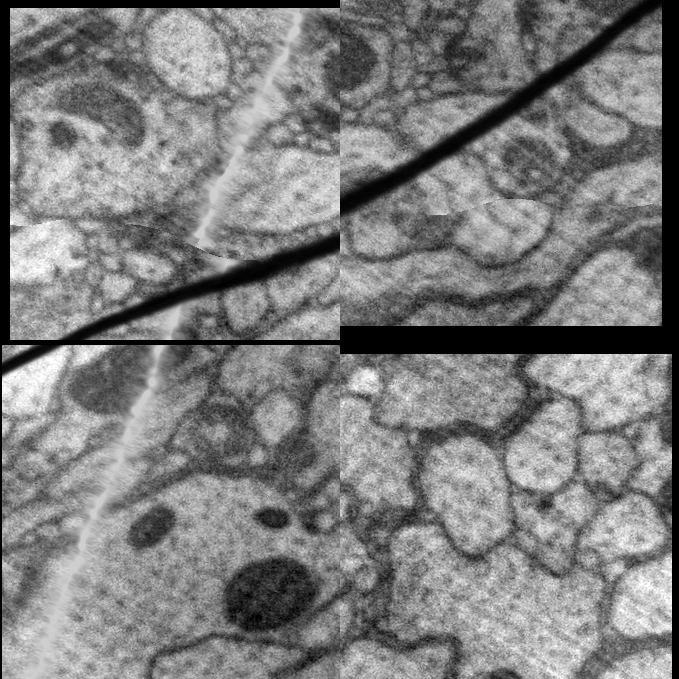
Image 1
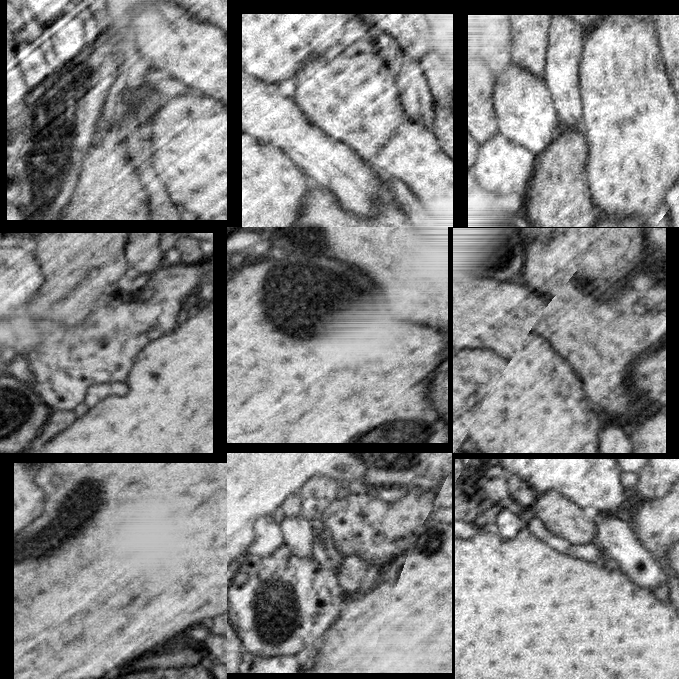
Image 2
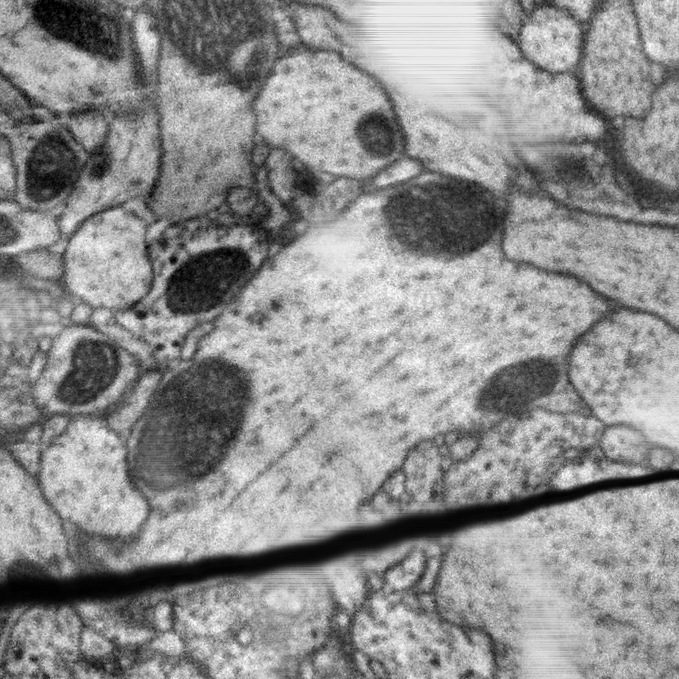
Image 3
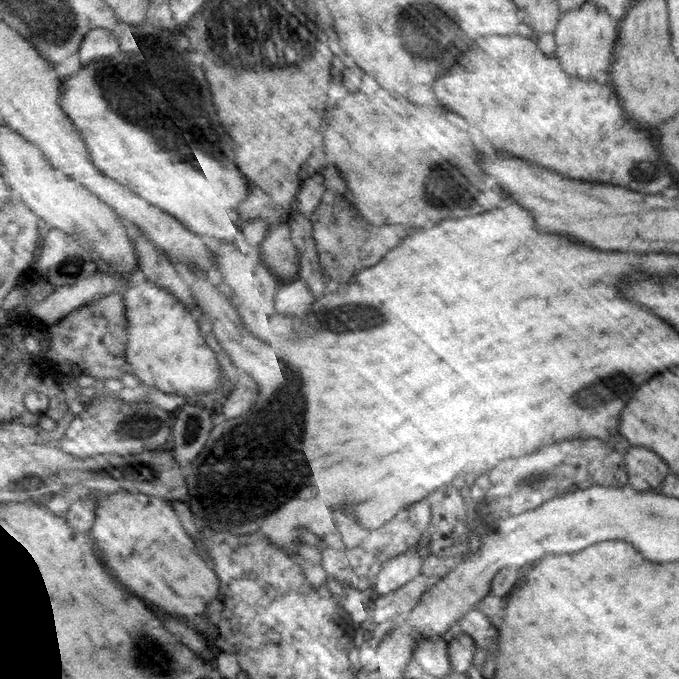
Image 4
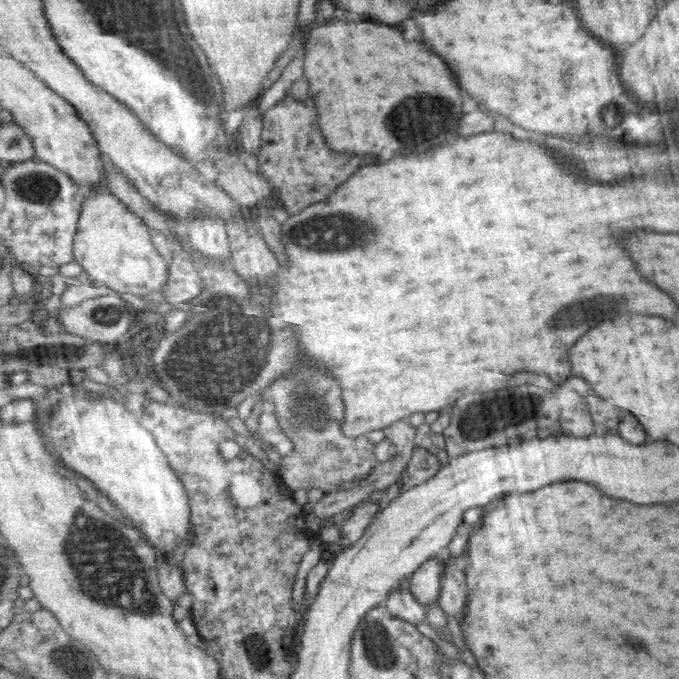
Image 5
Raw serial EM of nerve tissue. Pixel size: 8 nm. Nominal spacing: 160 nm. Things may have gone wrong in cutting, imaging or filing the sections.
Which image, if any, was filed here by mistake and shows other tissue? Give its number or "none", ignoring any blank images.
1

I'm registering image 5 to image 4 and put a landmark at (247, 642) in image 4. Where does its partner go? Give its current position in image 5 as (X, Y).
(188, 534)

